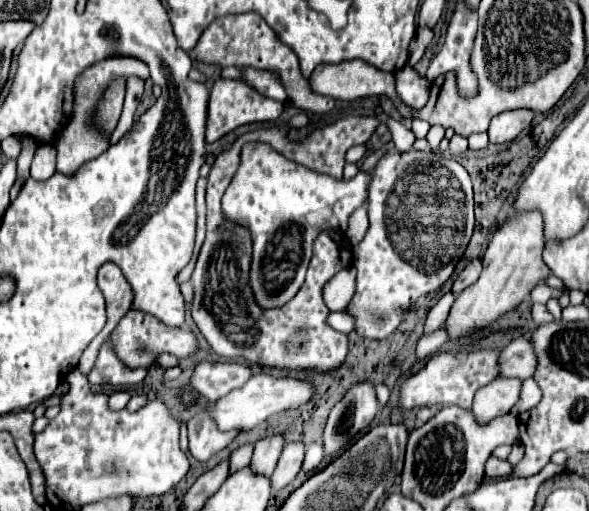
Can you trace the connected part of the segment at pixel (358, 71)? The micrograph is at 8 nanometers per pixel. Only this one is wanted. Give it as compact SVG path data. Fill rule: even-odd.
M352 60L352 62L342 62L342 64L320 64L318 68L314 68L312 76L308 78L308 84L310 84L310 90L314 94L330 96L330 98L336 98L336 100L356 100L356 98L362 98L362 96L388 96L388 98L394 100L400 114L410 118L410 108L404 106L400 102L400 98L396 96L394 74L376 70L374 66L370 66L362 60Z

